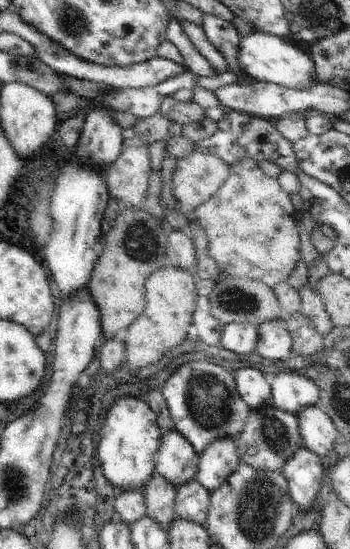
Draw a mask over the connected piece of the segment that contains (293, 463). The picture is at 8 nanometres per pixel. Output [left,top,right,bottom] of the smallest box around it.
[280,446,323,512]

